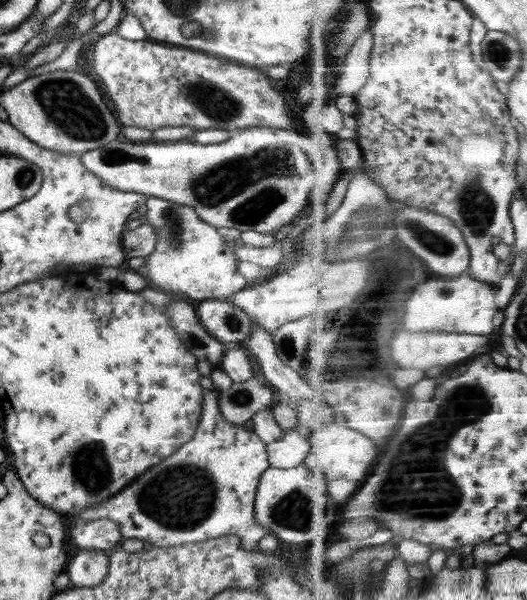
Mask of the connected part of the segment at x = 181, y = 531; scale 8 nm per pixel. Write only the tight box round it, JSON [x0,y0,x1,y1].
[80,376,270,550]

